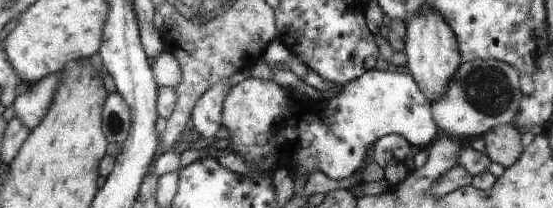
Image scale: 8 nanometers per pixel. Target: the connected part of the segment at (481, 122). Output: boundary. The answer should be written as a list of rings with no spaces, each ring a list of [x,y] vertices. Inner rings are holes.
[[[499,60],[462,61],[446,95],[432,104],[432,116],[439,131],[451,137],[481,137],[495,126],[513,125],[523,98],[520,73],[516,67]]]

